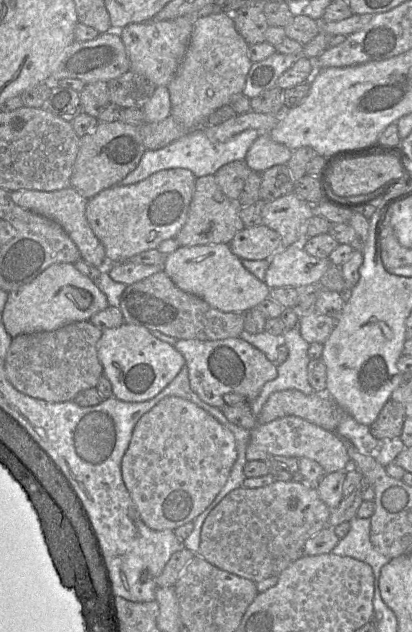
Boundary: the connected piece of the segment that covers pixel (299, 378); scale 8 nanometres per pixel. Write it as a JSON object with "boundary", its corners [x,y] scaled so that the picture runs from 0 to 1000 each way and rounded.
{"boundary":[[[723,516],[692,524],[684,536],[699,551],[699,566],[672,579],[672,597],[650,603],[638,611],[631,625],[607,636],[604,646],[621,660],[665,620],[711,616],[745,625],[769,622],[748,603],[745,582],[755,570],[748,563],[752,544],[735,536]]]}

